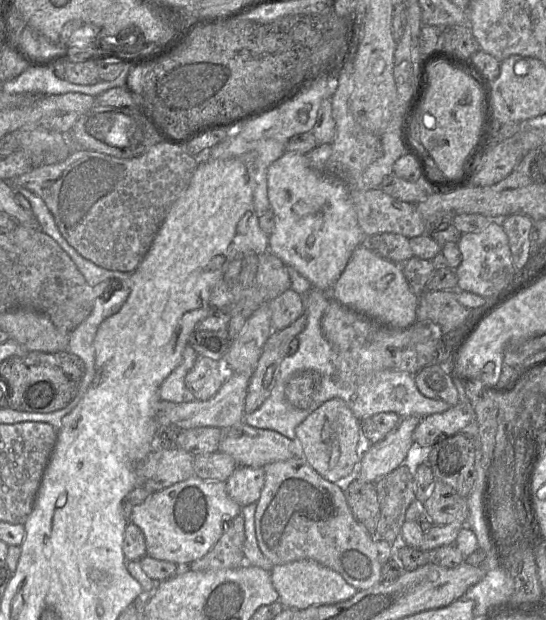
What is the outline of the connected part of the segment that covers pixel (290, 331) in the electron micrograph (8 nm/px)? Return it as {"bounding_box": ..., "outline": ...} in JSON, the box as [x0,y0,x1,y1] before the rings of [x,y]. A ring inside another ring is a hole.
{"bounding_box":[245,306,306,415],"outline":[[[303,306],[303,314],[293,324],[283,330],[272,331],[248,385],[245,415],[258,409],[270,396],[280,375],[281,362],[286,356],[285,348],[291,339],[302,332],[306,321],[306,307]]]}

